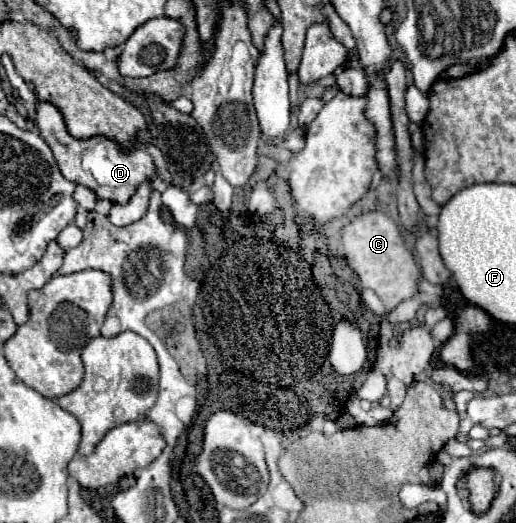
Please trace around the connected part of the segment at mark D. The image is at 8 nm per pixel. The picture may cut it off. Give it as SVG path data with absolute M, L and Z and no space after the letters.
M37 103L35 127L51 147L63 177L73 183L81 183L89 187L97 195L97 199L107 199L111 203L125 205L143 181L149 181L155 177L155 163L145 147L123 149L117 141L109 137L75 139L67 133L67 127L63 123L59 109L53 107L51 103Z

